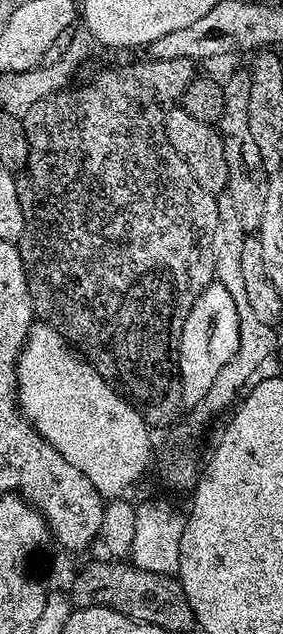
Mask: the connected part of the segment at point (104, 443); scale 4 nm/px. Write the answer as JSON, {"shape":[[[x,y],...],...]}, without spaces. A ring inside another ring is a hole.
{"shape":[[[37,323],[29,330],[29,337],[21,349],[17,361],[17,404],[21,416],[37,430],[37,433],[71,463],[91,479],[91,487],[101,493],[102,498],[117,499],[145,473],[153,457],[153,441],[149,438],[150,426],[134,405],[129,404],[108,381],[93,370],[86,358],[82,357],[57,329]]]}

